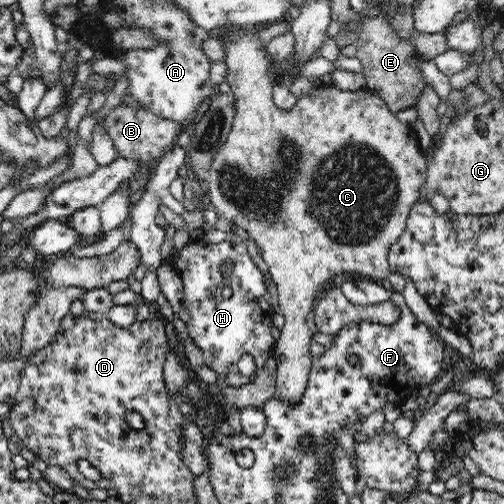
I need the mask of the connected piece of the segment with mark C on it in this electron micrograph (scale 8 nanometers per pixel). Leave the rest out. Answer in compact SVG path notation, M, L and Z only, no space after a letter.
M289 18L281 19L274 22L268 27L258 28L255 25L232 25L226 23L218 28L208 30L211 36L216 37L220 41L220 46L224 51L224 57L221 62L226 66L226 74L224 82L230 86L230 93L233 94L233 120L231 129L227 132L226 142L220 146L212 164L206 184L208 185L208 197L210 198L211 207L218 213L219 217L228 221L235 230L244 233L246 236L254 240L258 253L262 257L262 262L268 267L271 280L274 282L278 292L278 304L280 312L284 317L284 327L278 339L273 356L277 362L277 382L274 395L288 401L288 403L298 402L302 396L303 390L306 388L309 372L311 371L310 343L312 331L308 327L308 315L313 313L313 307L318 300L318 292L322 288L331 286L328 282L339 282L343 274L358 274L365 276L367 280L374 282L386 283L388 276L391 274L390 265L388 264L388 256L390 248L394 242L402 236L406 226L406 218L414 206L414 202L418 200L422 185L428 177L427 160L423 149L418 145L418 138L411 124L402 123L389 109L389 106L383 99L366 88L358 90L340 90L334 86L323 86L321 89L313 89L308 91L304 96L297 98L296 102L288 110L282 110L273 99L273 81L275 79L274 61L269 58L266 46L271 38L282 34L284 31L291 29Z

